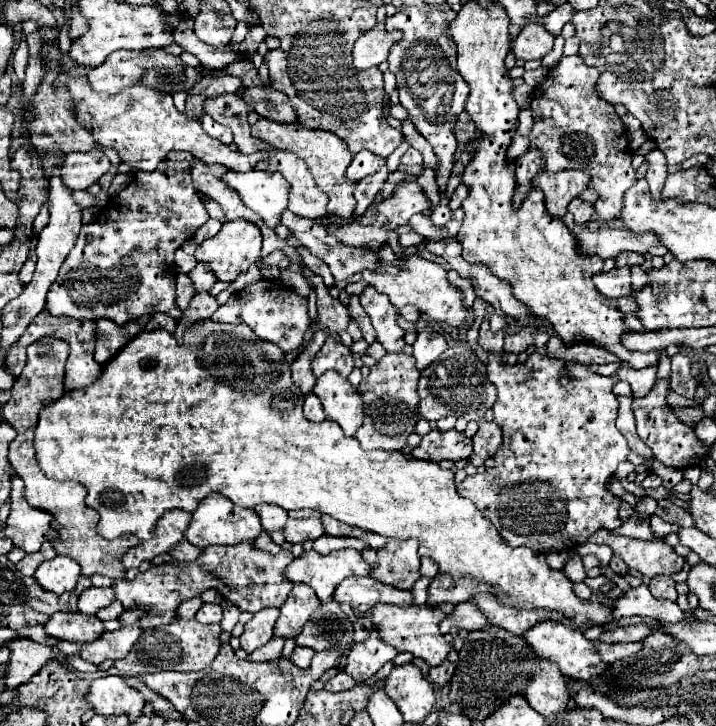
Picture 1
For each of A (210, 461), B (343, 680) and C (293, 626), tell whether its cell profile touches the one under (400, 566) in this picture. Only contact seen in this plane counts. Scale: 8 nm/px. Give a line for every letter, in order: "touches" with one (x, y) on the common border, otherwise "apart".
A: touches (408, 538)
B: apart
C: apart

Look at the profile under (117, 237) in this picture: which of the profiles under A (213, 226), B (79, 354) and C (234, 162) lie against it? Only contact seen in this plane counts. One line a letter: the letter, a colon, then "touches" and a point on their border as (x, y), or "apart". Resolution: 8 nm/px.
A: touches (199, 227)
B: touches (81, 319)
C: touches (145, 170)

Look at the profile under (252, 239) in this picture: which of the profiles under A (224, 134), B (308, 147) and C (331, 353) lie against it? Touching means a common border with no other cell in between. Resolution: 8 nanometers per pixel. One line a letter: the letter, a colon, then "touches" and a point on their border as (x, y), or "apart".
A: apart
B: apart
C: apart

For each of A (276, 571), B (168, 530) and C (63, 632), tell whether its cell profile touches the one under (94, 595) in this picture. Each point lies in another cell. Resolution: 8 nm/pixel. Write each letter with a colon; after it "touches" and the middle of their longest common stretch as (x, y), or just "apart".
A: touches (114, 591)
B: apart
C: touches (86, 612)

